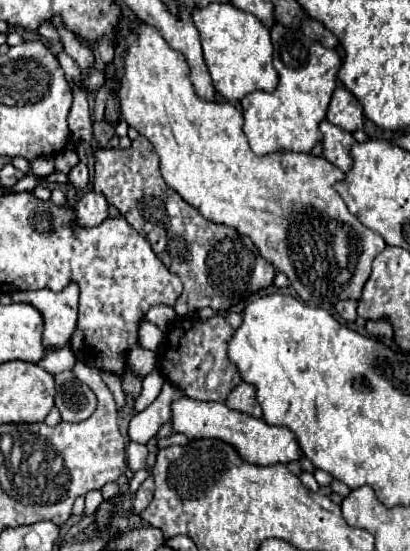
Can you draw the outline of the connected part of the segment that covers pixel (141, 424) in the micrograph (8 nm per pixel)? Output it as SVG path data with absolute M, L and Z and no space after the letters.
M166 381L156 401L150 403L138 415L134 415L134 419L130 421L130 427L128 427L130 441L148 443L160 431L160 427L172 419L172 403L178 397L182 397L182 391L170 381Z

